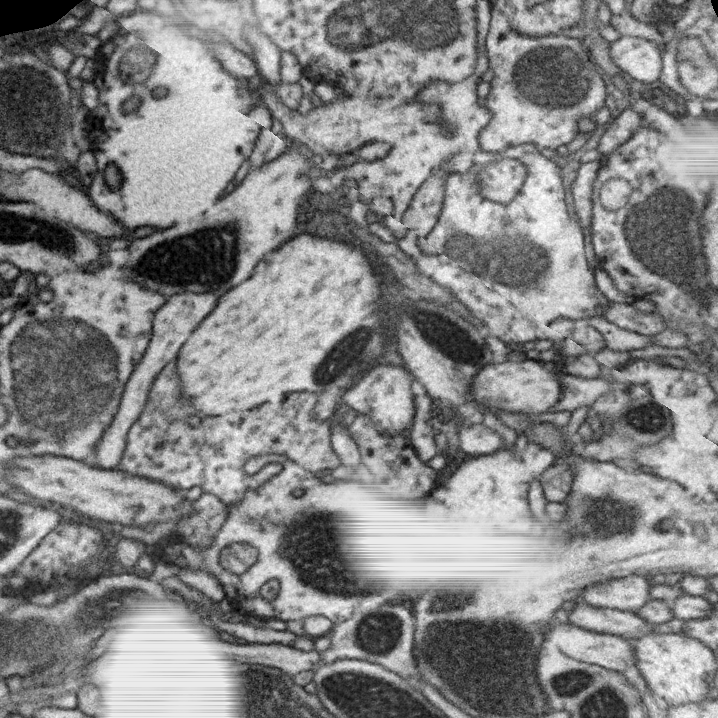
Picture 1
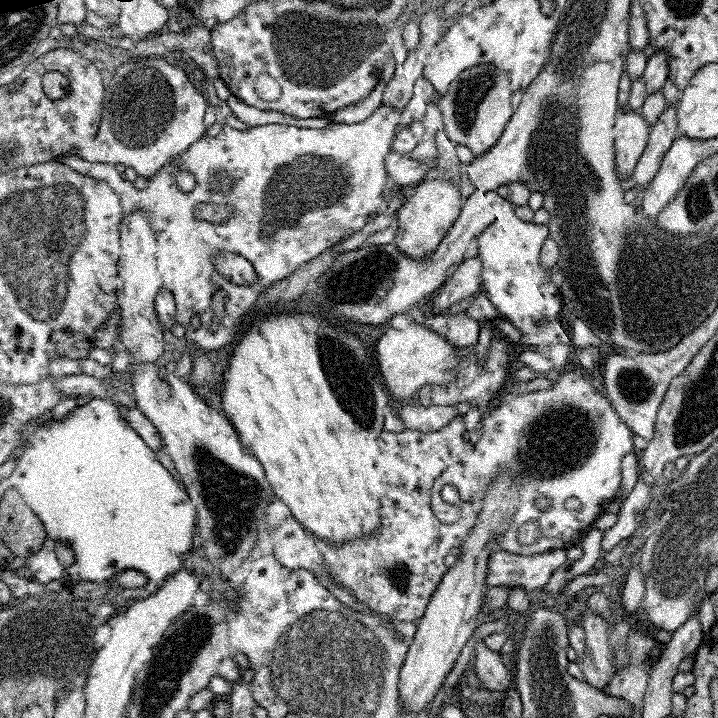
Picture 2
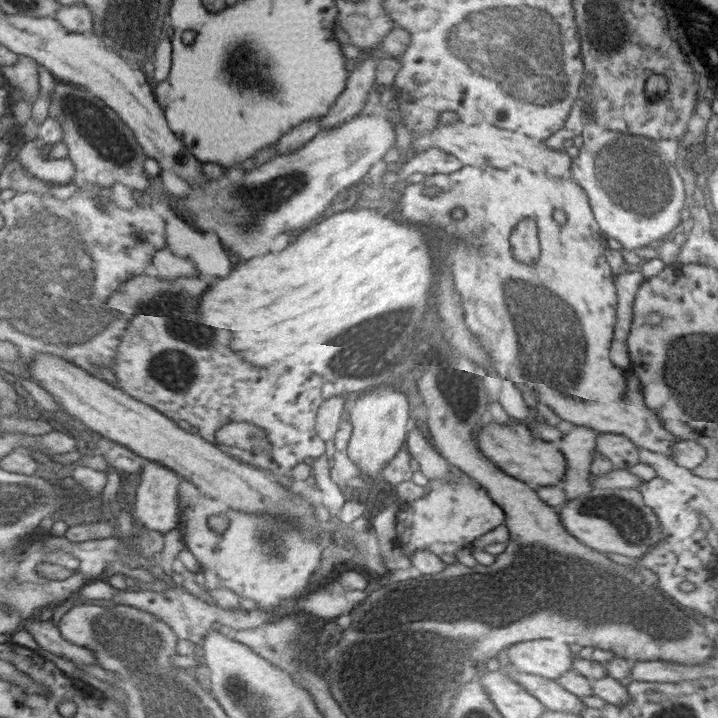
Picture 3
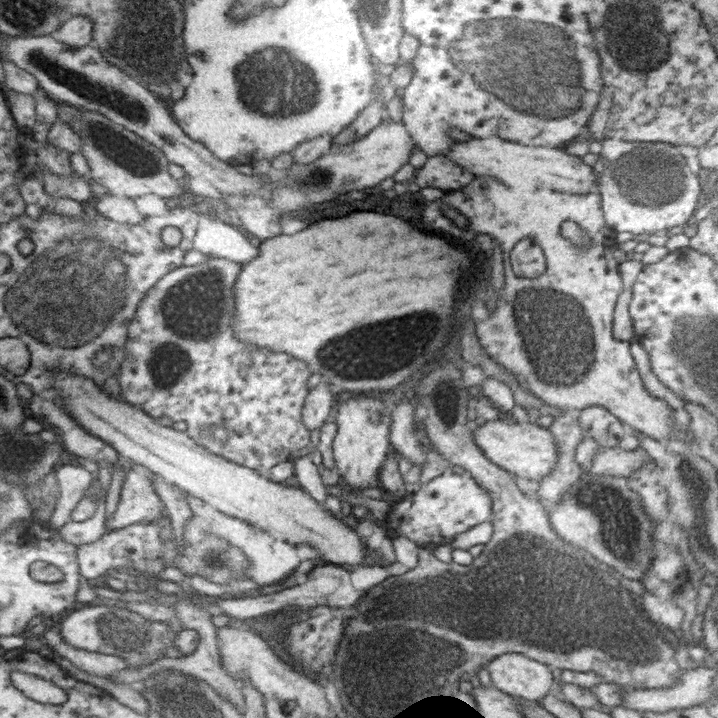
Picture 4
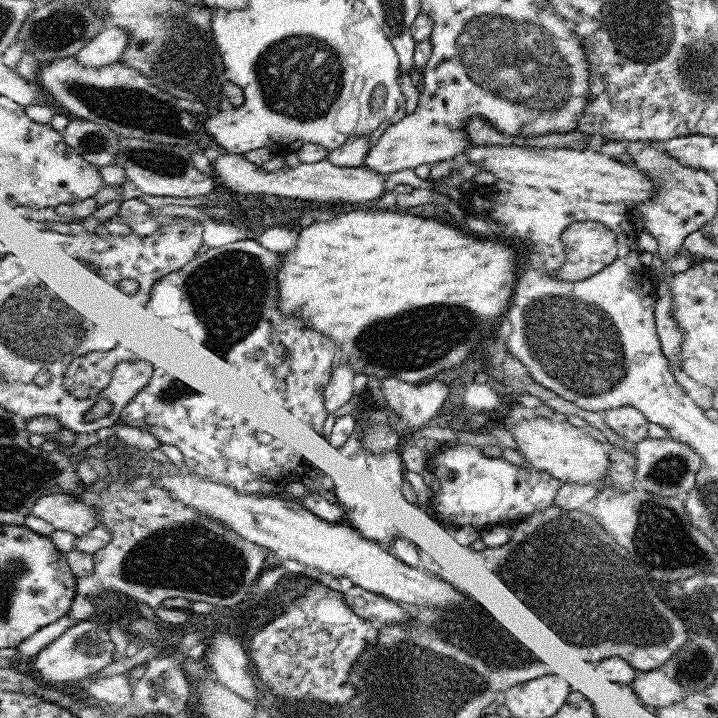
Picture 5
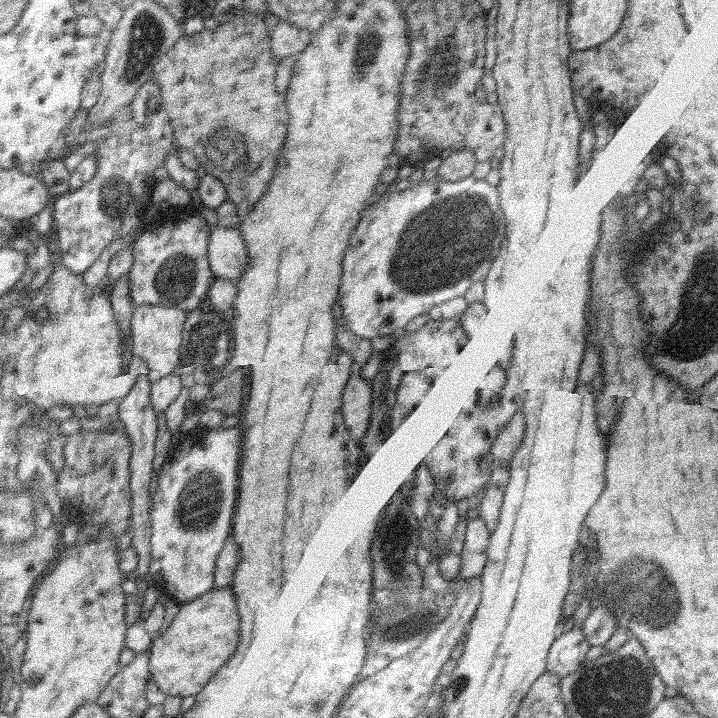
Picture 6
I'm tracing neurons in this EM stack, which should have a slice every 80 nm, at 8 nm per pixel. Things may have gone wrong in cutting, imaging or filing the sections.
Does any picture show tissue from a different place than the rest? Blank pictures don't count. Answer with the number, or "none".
6

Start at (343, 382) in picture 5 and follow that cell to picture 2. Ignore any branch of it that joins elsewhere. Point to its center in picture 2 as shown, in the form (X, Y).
(428, 420)

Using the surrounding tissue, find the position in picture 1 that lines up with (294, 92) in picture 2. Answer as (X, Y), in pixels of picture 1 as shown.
(620, 224)

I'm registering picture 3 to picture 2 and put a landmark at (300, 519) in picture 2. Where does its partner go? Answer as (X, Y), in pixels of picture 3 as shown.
(207, 282)

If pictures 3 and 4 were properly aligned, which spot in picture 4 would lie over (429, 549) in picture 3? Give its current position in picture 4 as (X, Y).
(414, 547)

